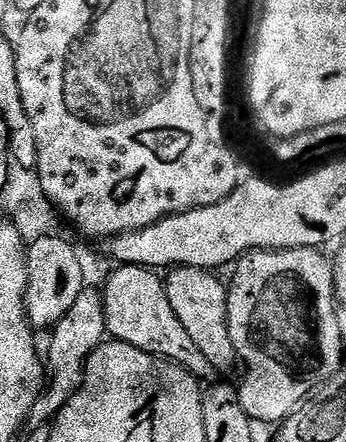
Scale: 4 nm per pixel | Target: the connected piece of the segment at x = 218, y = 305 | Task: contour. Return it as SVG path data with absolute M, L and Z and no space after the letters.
M177 267L167 274L164 290L170 299L170 307L174 307L174 315L178 315L178 323L182 323L197 344L202 355L210 360L217 374L232 372L239 366L239 353L234 347L228 327L228 285L220 282L215 272L198 267Z

